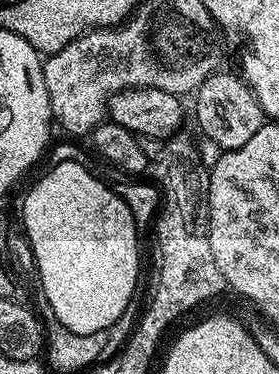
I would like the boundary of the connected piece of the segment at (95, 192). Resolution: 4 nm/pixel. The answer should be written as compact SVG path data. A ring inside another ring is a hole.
M67 159L56 167L51 167L31 188L23 199L23 227L27 230L27 239L31 242L31 251L35 254L35 263L39 266L39 283L43 286L43 295L47 298L46 306L65 325L65 329L73 329L73 333L97 333L97 329L109 329L119 319L128 314L127 306L135 295L135 286L139 283L139 239L141 233L135 228L133 213L129 213L129 205L121 201L118 190L114 186L106 187L93 172L79 163Z

